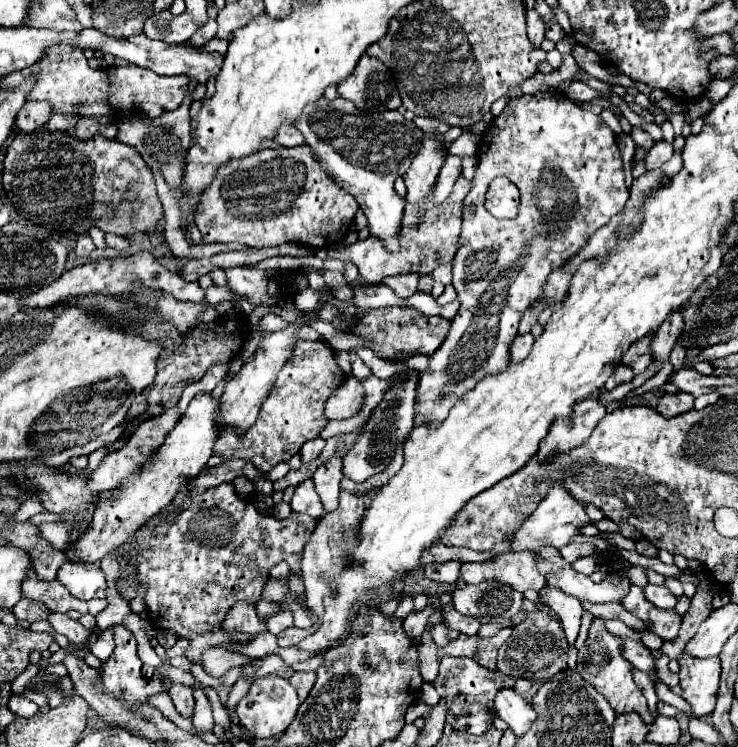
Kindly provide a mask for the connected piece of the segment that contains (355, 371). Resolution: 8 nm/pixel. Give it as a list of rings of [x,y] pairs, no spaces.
[[[348,351],[352,364],[352,374],[361,381],[361,379],[365,379],[365,377],[369,377],[372,375],[370,369],[361,361],[361,359],[357,357],[357,355],[353,351]]]

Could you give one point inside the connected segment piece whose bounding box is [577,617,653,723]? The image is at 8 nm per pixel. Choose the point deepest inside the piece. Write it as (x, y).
(601, 663)

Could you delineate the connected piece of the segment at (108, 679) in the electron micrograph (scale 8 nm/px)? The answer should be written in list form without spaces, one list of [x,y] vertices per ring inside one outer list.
[[[121,623],[113,625],[113,633],[115,633],[115,651],[105,661],[105,667],[101,669],[103,689],[111,691],[117,699],[125,701],[127,705],[147,703],[149,695],[163,691],[163,677],[153,667],[147,667],[141,663],[141,659],[137,657],[137,649],[135,649],[135,637],[125,625],[121,625]]]

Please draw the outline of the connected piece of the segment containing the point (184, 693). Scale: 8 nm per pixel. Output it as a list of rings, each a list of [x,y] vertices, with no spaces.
[[[169,683],[167,687],[167,693],[171,695],[177,711],[183,715],[183,717],[191,717],[193,715],[193,693],[187,685],[179,685],[179,683]]]

